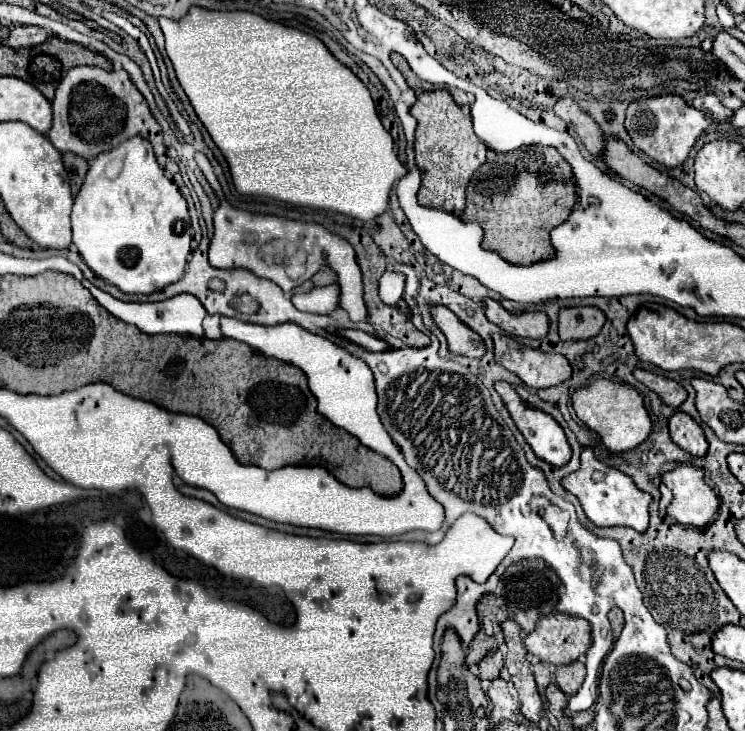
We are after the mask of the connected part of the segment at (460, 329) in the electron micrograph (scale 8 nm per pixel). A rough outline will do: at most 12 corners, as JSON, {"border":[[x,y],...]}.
{"border":[[430,306],[452,354],[482,358],[482,338],[446,306]]}

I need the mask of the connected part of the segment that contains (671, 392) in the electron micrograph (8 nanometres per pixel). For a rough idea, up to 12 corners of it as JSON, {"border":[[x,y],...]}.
{"border":[[636,368],[644,386],[678,408],[688,396],[678,382],[654,372]]}

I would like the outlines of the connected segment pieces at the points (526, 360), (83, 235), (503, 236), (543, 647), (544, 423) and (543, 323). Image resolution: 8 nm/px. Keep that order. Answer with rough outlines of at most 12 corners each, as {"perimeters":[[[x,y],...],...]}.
{"perimeters":[[[492,334],[494,360],[530,388],[566,382],[572,368],[562,354]],[[150,142],[90,162],[72,240],[126,294],[182,278],[186,200]],[[556,148],[496,154],[462,220],[512,264],[554,254],[576,186]],[[566,614],[542,616],[524,646],[554,666],[590,648],[590,624]],[[508,382],[494,390],[516,428],[544,462],[564,466],[572,456],[560,424],[526,406]],[[484,298],[486,318],[512,336],[544,338],[544,312],[510,314]]]}

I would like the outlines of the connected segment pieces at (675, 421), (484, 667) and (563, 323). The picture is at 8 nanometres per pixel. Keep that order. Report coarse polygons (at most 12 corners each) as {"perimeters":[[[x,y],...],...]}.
{"perimeters":[[[688,414],[670,416],[672,442],[694,456],[708,452],[702,428]],[[492,650],[478,664],[482,680],[496,680],[504,666],[500,650]],[[562,308],[562,340],[594,338],[604,326],[600,308]]]}

